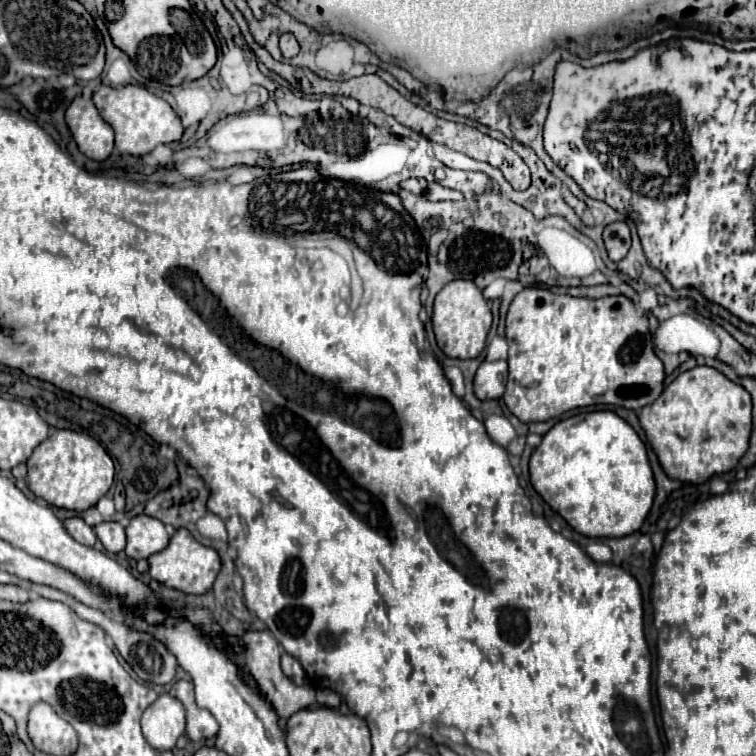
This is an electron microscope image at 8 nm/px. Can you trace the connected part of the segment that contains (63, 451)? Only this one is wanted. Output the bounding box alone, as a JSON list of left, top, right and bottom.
[27,428,115,512]

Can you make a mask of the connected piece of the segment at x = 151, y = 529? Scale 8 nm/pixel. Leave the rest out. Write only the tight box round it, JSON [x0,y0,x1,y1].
[127,514,169,560]

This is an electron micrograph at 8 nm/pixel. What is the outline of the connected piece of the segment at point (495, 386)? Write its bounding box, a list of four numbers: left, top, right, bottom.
[475,362,507,400]

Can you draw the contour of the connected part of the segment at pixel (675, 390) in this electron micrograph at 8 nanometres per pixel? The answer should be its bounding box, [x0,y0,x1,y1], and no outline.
[639,366,753,484]

